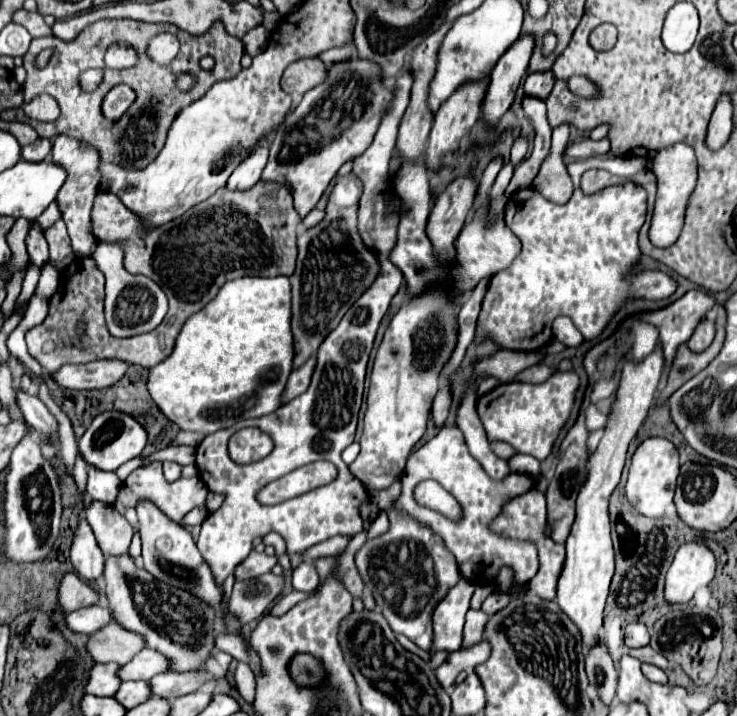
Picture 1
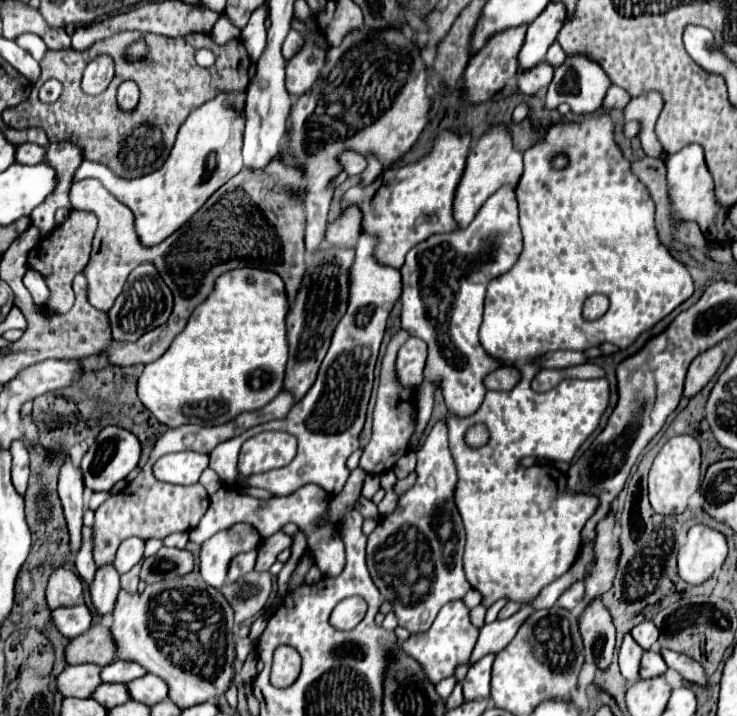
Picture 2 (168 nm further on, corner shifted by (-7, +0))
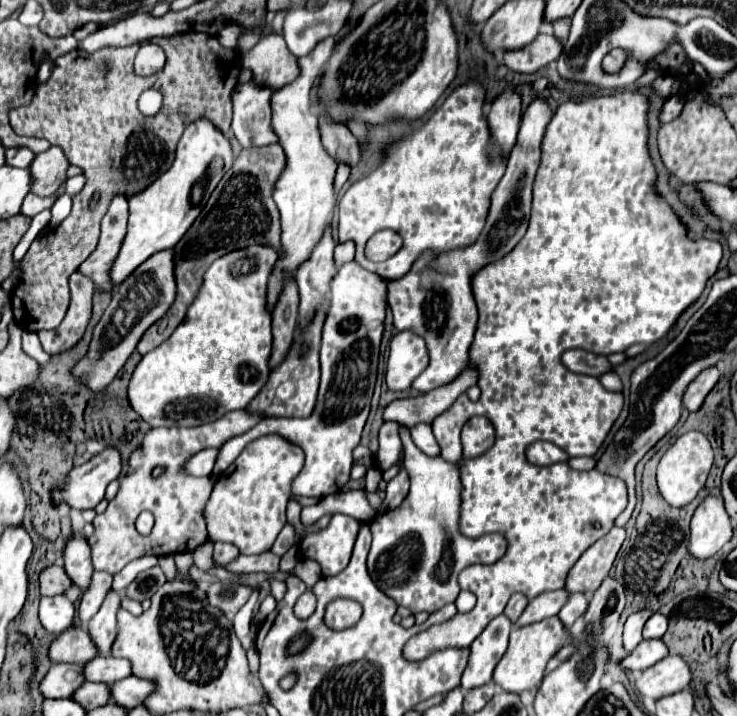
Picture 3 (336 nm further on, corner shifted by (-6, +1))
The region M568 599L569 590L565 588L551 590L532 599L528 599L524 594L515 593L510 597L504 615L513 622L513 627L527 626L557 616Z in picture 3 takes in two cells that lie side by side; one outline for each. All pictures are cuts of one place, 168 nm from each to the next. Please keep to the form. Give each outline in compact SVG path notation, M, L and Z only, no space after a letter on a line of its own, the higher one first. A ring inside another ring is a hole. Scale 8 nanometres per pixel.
M565 588L559 590L551 590L550 592L539 594L535 598L529 599L529 604L524 609L520 618L513 627L527 626L535 622L541 622L552 616L557 616L560 609L568 602L569 590Z
M515 593L510 597L505 609L504 615L509 618L513 623L517 622L517 619L520 618L520 615L523 614L524 609L529 604L529 599L527 596L521 593Z

